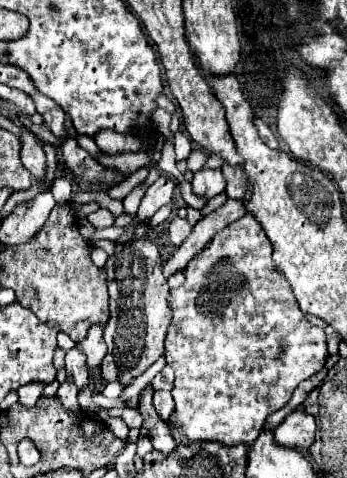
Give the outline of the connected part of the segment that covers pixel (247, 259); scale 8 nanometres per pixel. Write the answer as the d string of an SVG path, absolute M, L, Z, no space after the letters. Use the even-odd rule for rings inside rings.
M250 213L246 215L246 219L238 219L238 221L230 223L228 227L224 227L220 233L216 233L212 243L208 243L202 249L202 253L198 253L188 263L184 275L186 275L186 283L182 287L178 287L176 291L170 291L170 297L168 297L168 305L172 309L172 323L168 327L166 343L164 343L164 347L166 347L164 357L166 357L168 365L172 365L174 371L176 371L176 381L174 381L174 389L172 389L172 397L176 401L176 411L172 415L172 421L194 443L216 441L216 443L222 443L222 445L228 445L228 447L230 445L240 445L240 443L254 443L256 437L262 431L262 425L264 425L266 417L270 413L282 409L290 401L292 391L302 381L306 381L308 377L312 377L316 371L320 371L324 367L326 357L328 357L326 343L324 343L324 331L322 329L312 329L312 323L306 319L306 315L296 305L296 299L292 297L288 281L280 275L280 271L272 263L272 243L266 237L260 223L256 221L256 217L250 215Z

